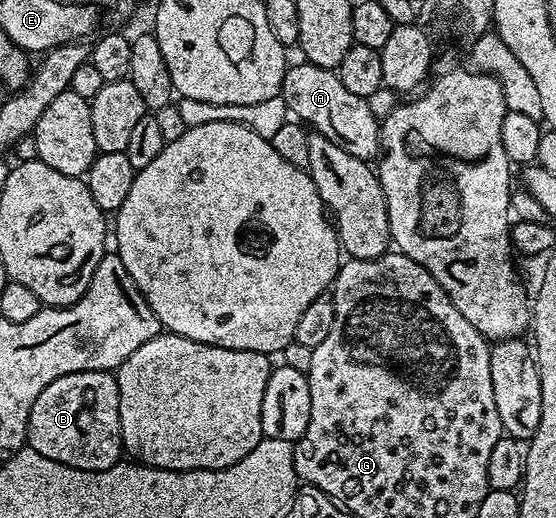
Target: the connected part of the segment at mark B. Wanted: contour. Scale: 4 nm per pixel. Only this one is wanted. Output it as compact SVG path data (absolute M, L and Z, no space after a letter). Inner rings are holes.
M111 371L75 372L50 382L30 410L26 444L54 462L87 472L121 463L120 391L115 375Z

